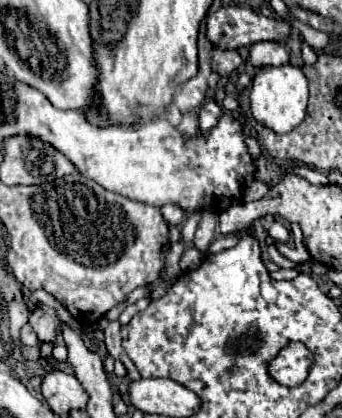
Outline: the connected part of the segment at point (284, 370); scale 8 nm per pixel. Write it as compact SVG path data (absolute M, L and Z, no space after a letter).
M292 341L292 345L284 345L284 349L268 363L268 373L280 385L296 387L306 381L310 367L312 351L306 345Z

